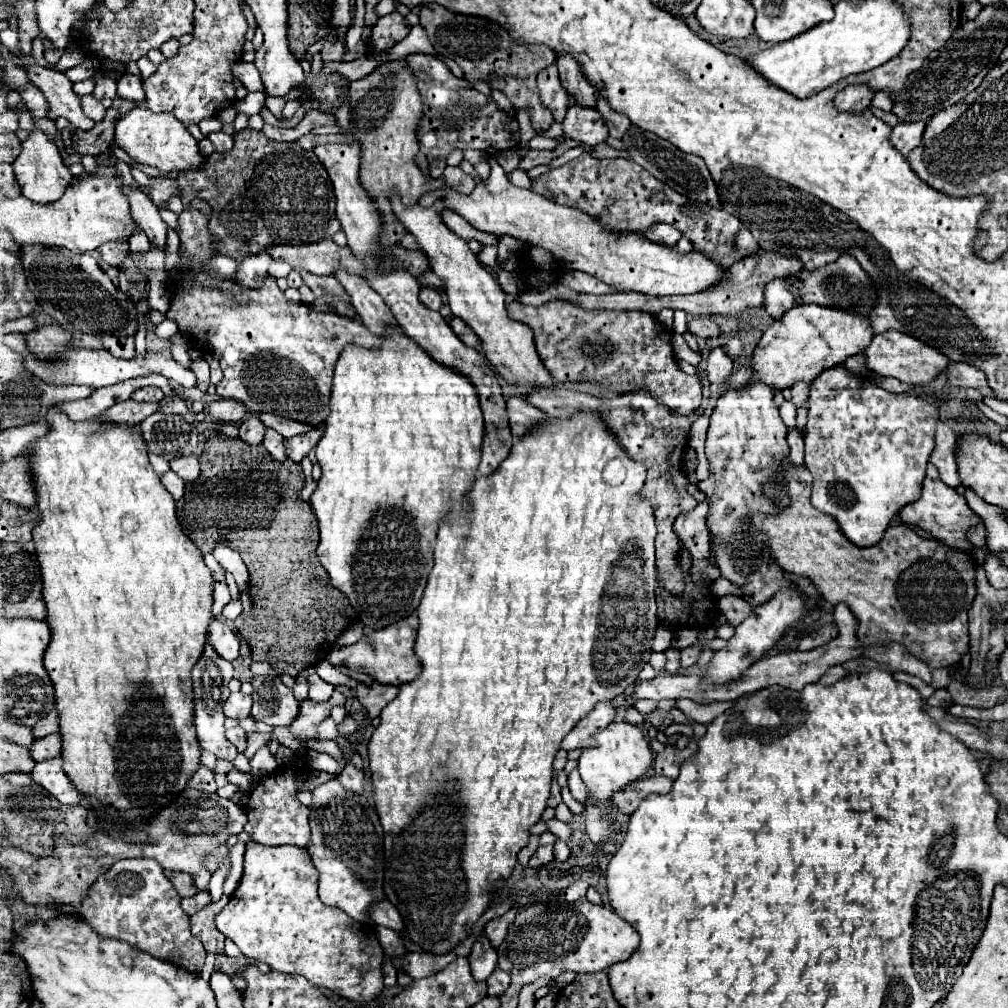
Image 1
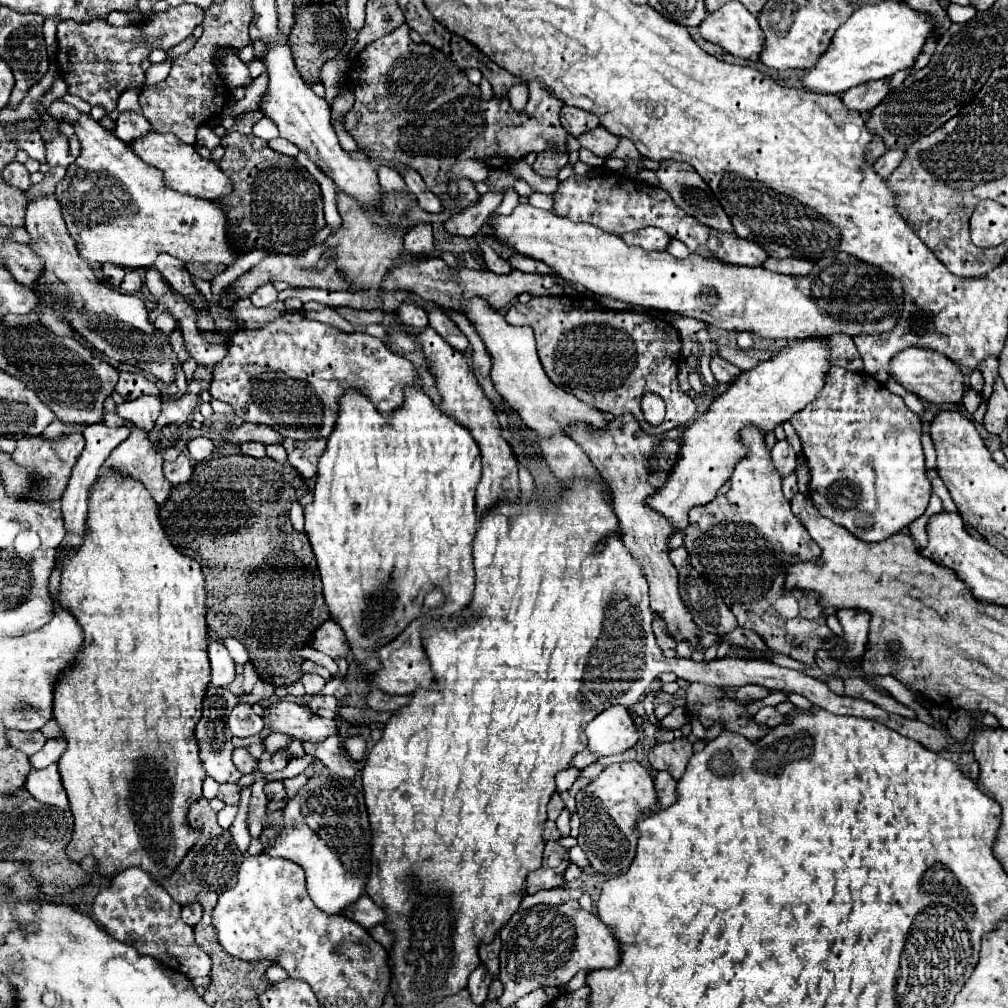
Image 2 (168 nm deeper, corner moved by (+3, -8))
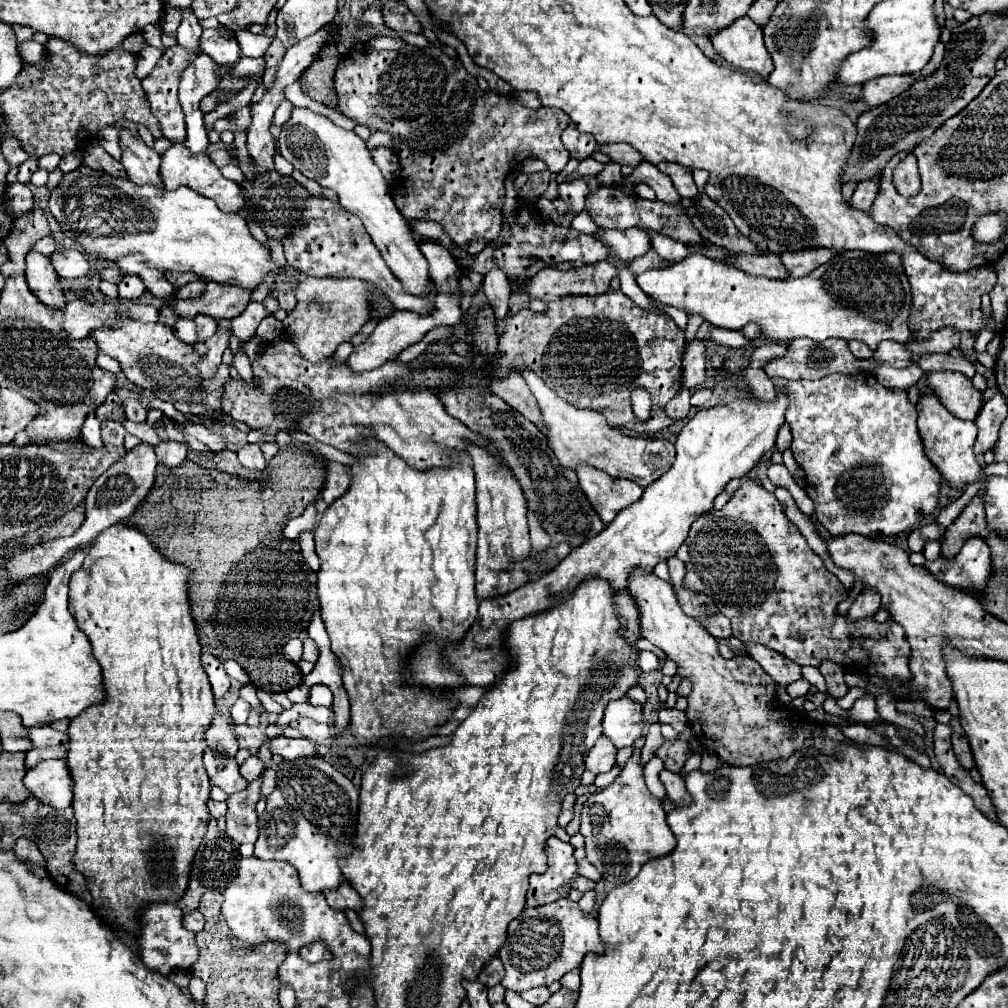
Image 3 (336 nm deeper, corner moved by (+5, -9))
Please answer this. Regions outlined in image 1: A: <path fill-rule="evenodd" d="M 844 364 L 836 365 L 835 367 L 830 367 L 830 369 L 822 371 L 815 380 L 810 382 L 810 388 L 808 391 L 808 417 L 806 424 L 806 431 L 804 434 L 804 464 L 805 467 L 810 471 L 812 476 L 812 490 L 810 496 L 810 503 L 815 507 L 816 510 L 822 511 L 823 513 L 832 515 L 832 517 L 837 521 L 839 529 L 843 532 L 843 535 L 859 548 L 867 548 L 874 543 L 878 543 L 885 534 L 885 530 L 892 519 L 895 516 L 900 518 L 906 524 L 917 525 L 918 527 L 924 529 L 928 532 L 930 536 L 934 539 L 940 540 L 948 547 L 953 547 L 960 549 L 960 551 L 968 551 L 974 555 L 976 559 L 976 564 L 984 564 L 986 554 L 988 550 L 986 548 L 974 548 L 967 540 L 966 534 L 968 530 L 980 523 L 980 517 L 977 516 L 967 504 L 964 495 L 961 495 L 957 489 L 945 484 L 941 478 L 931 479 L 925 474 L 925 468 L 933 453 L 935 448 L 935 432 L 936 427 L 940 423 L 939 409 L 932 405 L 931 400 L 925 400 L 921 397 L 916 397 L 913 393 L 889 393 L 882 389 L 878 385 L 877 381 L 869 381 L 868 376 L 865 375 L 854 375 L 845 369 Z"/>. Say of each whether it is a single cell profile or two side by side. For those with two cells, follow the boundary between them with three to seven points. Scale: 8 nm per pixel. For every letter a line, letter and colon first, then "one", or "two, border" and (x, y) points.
A: two, border (926, 476), (922, 481), (918, 497), (903, 506), (897, 515)

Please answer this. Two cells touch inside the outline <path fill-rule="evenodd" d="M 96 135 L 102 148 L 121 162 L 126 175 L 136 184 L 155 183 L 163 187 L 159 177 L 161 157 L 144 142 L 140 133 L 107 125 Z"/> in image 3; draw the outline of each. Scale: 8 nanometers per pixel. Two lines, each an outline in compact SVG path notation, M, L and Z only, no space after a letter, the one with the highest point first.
M115 125L103 126L97 133L97 138L100 139L99 142L114 158L117 158L120 161L121 158L121 149L119 146L119 130Z
M121 127L119 146L121 149L120 162L131 180L136 184L155 183L163 187L159 177L161 157L156 150L152 150L144 142L140 133L134 134L134 132Z

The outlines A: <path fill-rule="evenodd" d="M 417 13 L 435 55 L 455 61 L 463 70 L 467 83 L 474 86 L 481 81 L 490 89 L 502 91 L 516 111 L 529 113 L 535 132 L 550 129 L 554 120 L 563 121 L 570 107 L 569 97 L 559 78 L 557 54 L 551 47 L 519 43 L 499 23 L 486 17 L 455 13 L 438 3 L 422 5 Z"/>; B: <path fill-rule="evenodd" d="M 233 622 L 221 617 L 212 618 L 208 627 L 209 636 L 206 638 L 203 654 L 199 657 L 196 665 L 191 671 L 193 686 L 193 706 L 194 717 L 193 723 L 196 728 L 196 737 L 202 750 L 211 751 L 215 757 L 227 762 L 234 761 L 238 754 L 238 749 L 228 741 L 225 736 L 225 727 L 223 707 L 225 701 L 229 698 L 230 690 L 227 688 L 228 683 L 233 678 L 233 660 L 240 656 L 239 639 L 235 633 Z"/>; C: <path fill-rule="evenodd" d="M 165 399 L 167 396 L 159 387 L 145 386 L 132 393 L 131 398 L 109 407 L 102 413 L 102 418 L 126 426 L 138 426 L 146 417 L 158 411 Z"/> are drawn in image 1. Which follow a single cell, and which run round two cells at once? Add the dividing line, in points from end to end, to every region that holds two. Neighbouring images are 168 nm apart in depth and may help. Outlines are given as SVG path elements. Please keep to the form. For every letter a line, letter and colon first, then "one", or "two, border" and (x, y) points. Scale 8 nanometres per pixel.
A: two, border (555, 64), (545, 67), (536, 76), (536, 86), (540, 101), (552, 112), (554, 119)
B: two, border (208, 637), (212, 647), (230, 662)
C: two, border (129, 398), (134, 398), (137, 401), (158, 401), (160, 403)

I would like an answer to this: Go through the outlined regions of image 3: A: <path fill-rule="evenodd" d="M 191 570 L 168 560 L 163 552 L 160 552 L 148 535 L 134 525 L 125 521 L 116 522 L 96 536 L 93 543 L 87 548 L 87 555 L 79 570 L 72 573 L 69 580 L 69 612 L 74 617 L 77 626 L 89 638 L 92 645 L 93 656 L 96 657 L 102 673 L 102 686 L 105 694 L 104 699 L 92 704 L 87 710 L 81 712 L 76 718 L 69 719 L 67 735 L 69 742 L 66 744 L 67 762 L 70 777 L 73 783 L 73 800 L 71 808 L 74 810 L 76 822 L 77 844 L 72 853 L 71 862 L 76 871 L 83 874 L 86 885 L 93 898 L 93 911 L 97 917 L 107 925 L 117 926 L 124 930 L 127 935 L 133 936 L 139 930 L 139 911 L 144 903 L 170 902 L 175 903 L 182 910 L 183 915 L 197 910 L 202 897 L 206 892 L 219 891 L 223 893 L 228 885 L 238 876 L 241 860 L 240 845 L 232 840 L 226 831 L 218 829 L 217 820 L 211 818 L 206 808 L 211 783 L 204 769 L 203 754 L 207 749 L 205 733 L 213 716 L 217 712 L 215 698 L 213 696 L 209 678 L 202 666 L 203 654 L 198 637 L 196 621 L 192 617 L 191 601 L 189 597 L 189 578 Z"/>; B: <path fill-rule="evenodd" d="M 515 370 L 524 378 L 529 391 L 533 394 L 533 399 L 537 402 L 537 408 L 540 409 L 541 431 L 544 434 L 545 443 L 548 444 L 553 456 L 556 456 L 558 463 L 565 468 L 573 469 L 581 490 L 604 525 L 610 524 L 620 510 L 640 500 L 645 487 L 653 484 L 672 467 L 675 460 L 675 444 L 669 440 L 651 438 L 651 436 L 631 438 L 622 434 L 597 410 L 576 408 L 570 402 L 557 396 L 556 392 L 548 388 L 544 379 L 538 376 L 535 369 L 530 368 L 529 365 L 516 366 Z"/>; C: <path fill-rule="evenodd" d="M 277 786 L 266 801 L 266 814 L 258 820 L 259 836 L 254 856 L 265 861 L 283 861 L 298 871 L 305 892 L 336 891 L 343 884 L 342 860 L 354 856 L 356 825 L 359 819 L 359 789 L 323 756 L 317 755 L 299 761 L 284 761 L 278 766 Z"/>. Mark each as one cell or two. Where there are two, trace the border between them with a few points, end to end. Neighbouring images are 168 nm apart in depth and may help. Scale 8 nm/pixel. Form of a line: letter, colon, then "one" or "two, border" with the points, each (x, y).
A: two, border (211, 818), (192, 858), (185, 890), (174, 902)
B: two, border (572, 468), (579, 462), (589, 463), (613, 477), (634, 479), (644, 487)
C: one

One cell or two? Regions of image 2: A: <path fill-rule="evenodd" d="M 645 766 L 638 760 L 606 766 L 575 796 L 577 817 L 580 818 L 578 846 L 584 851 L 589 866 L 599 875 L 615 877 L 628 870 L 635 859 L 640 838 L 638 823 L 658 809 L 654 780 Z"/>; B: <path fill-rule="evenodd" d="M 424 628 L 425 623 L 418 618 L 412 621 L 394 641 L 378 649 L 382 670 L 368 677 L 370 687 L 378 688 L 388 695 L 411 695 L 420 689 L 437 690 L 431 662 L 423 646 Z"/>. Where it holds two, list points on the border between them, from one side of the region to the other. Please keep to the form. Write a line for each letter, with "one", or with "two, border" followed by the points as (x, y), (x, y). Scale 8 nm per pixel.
A: one
B: one

